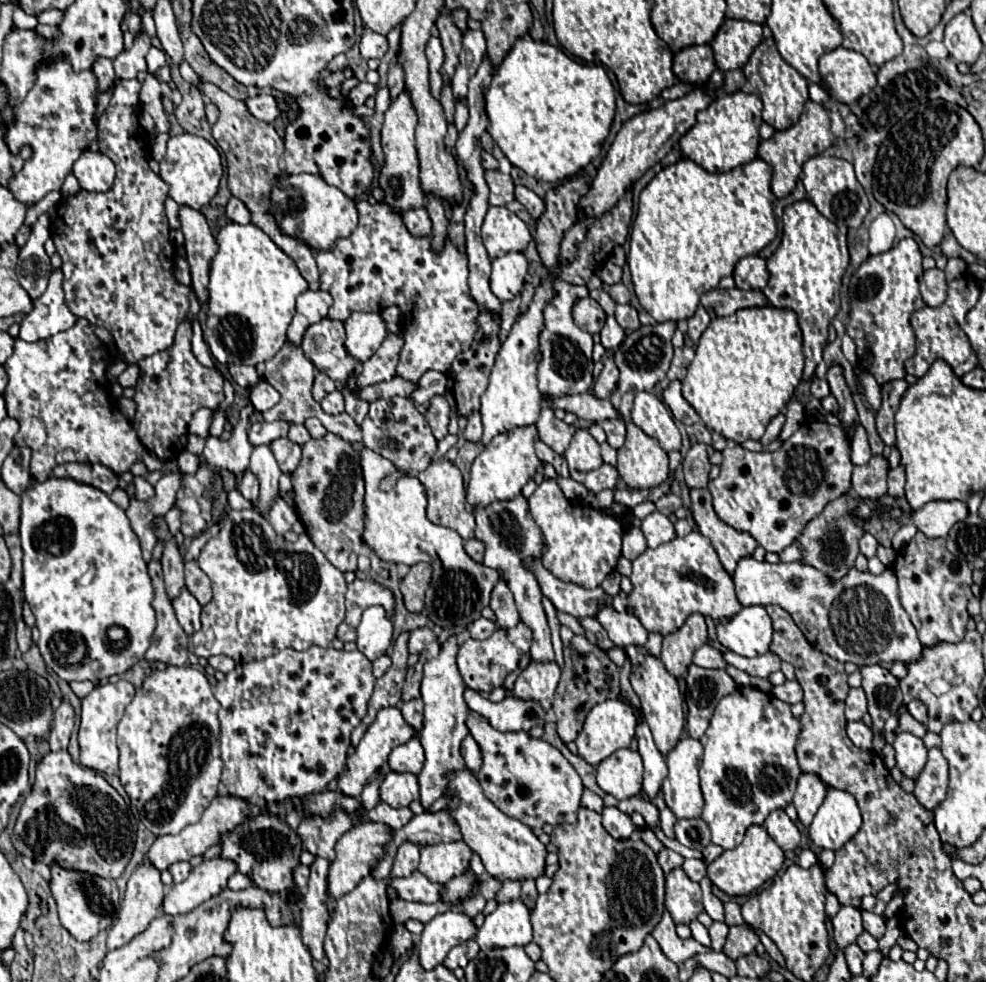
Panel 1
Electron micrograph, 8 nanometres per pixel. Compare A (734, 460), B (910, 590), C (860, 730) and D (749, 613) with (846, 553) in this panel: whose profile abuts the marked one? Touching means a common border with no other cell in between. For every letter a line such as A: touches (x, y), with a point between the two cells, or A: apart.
A: touches (821, 512)
B: apart
C: apart
D: apart

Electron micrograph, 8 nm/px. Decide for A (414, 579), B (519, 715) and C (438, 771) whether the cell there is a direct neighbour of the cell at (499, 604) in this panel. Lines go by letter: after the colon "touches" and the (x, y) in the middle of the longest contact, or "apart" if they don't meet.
A: apart
B: apart
C: apart

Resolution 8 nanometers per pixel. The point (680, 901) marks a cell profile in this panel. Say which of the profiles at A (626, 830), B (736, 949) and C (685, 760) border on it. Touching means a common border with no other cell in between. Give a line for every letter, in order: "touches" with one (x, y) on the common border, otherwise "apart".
A: apart
B: apart
C: apart

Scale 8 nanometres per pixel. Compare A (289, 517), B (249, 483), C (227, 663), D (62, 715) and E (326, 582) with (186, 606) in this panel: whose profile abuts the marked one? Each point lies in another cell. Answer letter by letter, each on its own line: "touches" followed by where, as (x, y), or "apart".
A: apart
B: apart
C: apart
D: apart
E: touches (200, 622)

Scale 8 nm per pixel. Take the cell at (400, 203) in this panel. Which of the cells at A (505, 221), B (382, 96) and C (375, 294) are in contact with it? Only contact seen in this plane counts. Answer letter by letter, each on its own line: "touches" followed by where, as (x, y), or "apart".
A: apart
B: touches (387, 109)
C: touches (392, 207)

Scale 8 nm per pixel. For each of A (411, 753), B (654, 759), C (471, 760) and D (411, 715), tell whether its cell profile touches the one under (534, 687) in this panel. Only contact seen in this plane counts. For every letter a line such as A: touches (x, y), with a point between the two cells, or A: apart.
A: apart
B: apart
C: apart
D: apart

